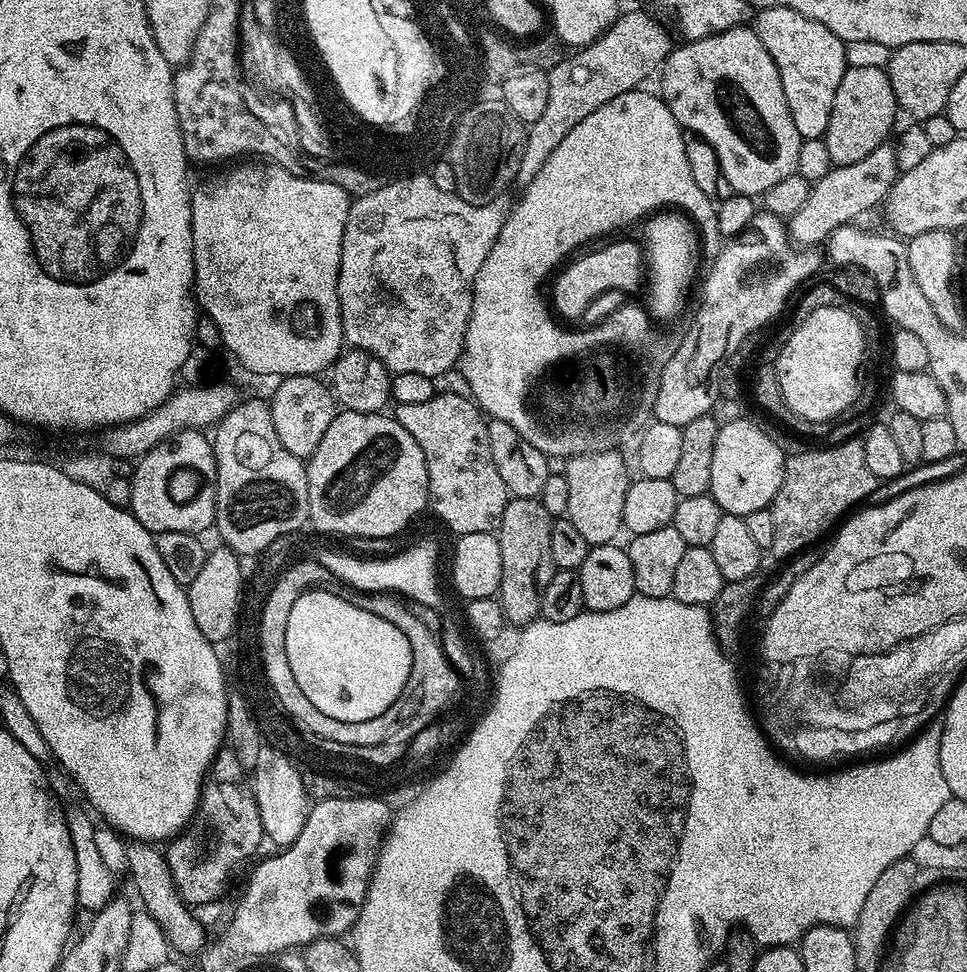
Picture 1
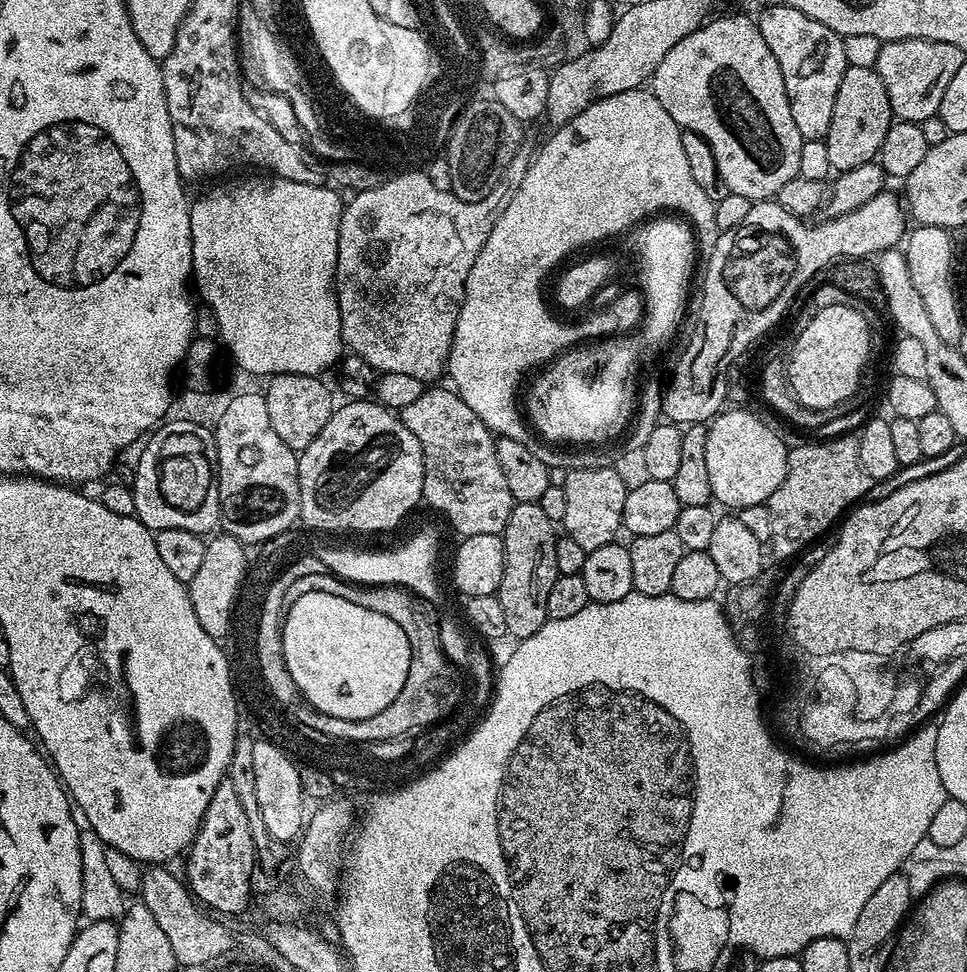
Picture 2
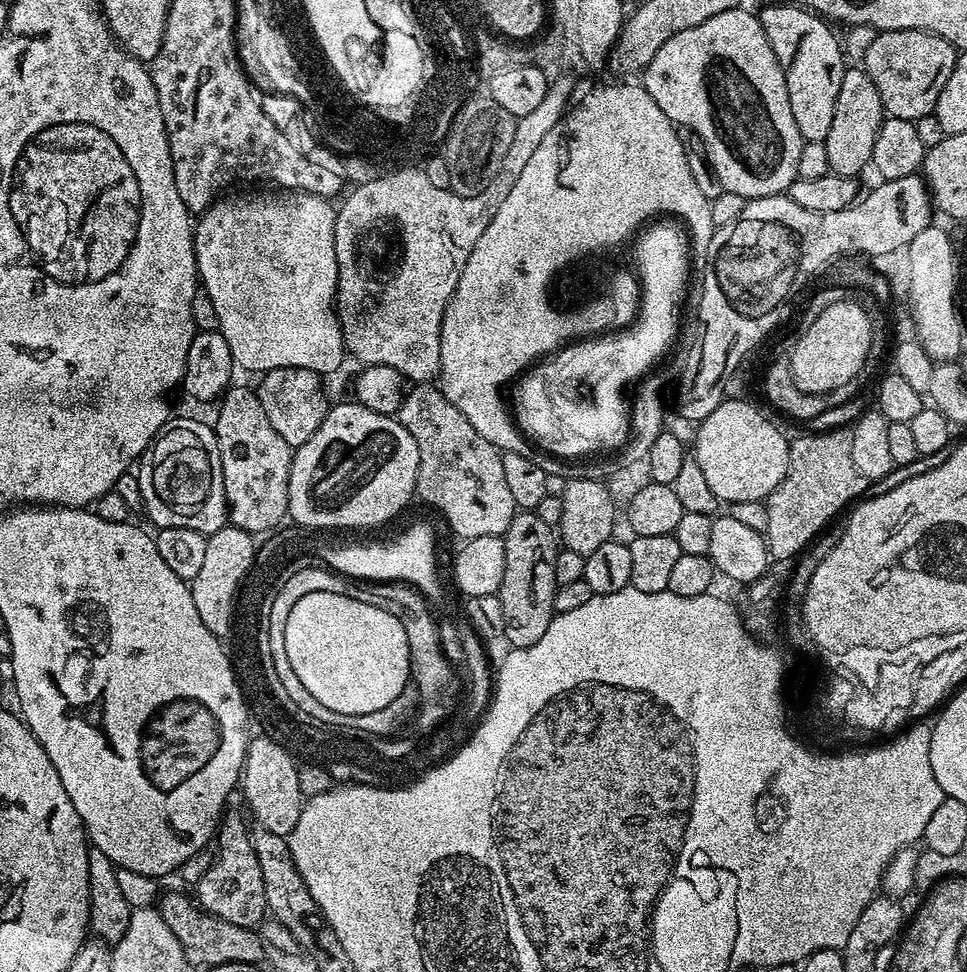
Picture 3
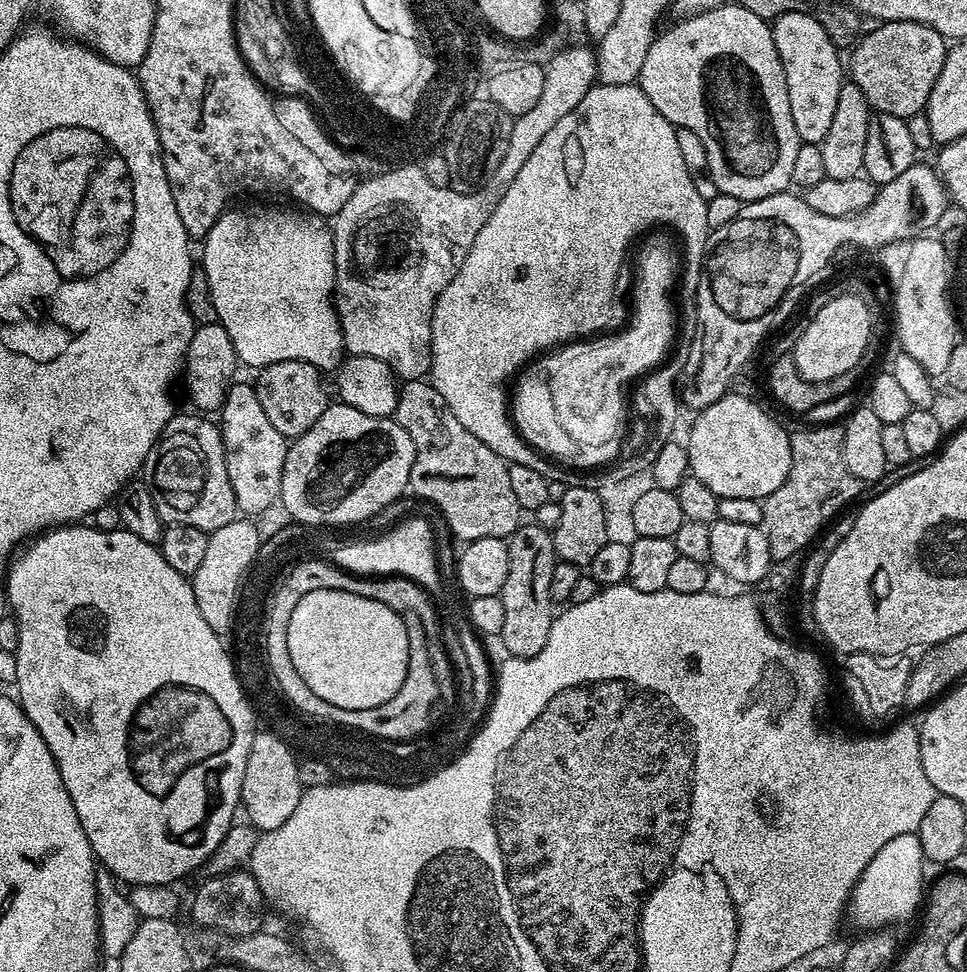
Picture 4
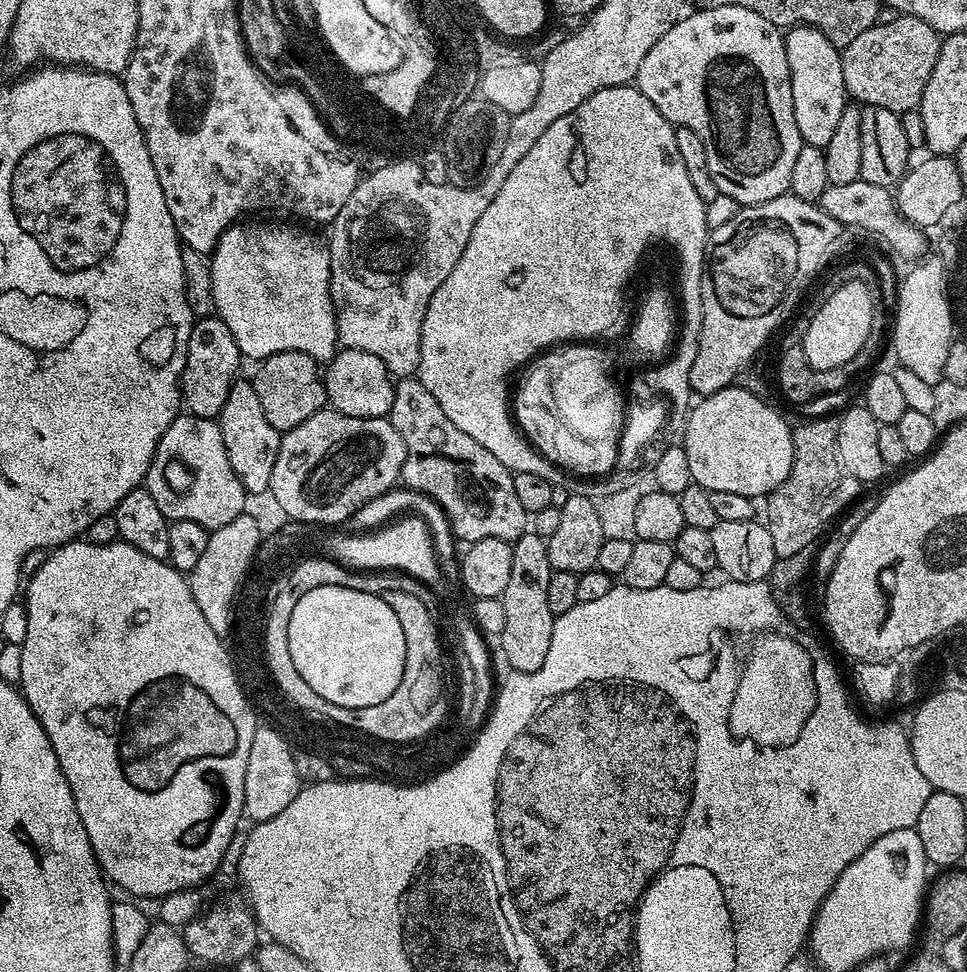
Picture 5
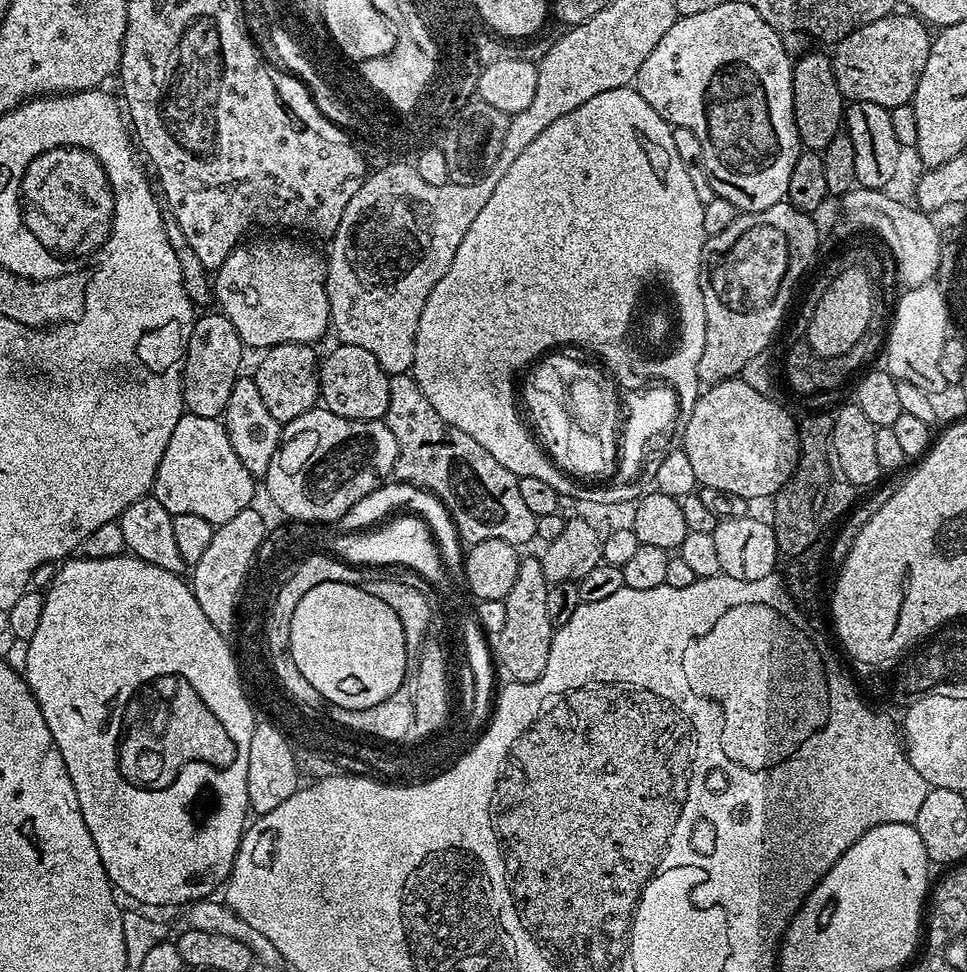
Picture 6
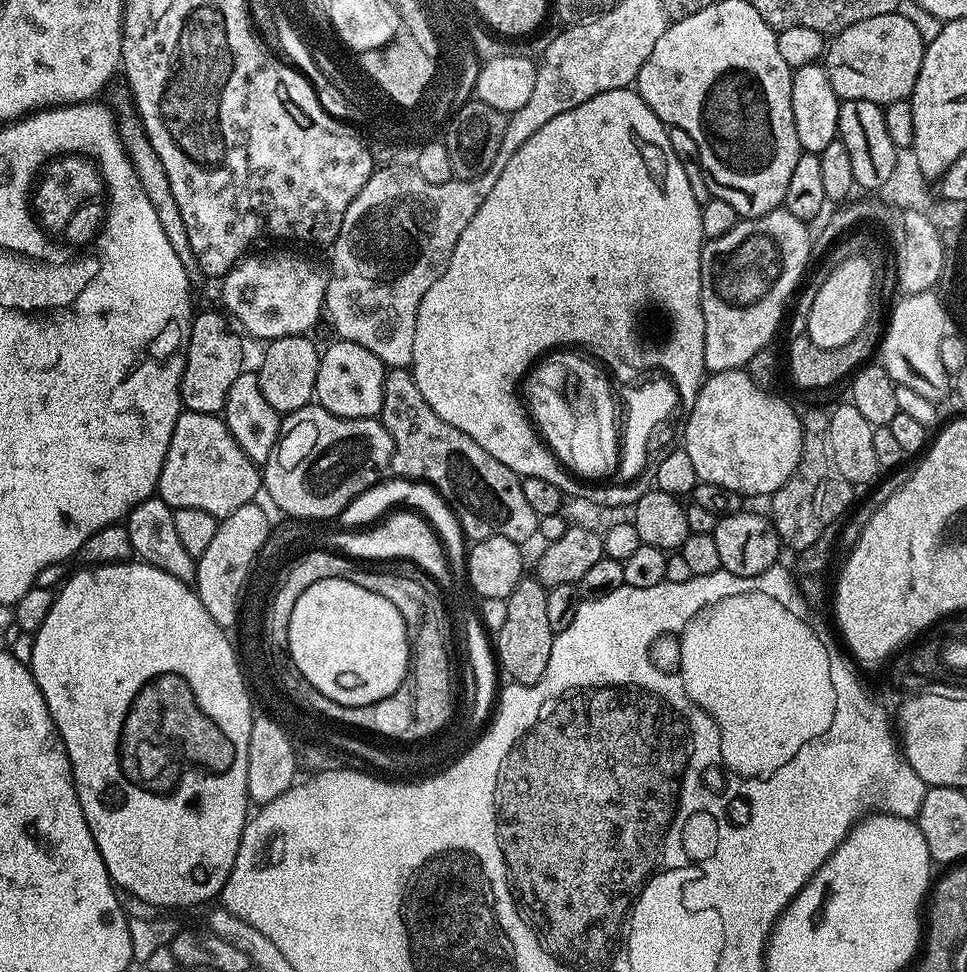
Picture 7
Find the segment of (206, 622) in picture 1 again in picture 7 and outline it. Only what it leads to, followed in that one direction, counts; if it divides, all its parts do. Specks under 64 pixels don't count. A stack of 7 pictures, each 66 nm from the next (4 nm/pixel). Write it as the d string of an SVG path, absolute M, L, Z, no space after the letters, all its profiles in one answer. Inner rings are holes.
M253 502L238 506L234 514L223 517L218 530L214 530L214 539L211 540L206 554L202 554L195 561L194 591L200 597L202 606L206 606L206 614L210 614L210 618L214 618L214 622L218 622L225 630L231 629L237 623L242 593L249 583L253 565L269 535L268 516L258 505L259 503Z

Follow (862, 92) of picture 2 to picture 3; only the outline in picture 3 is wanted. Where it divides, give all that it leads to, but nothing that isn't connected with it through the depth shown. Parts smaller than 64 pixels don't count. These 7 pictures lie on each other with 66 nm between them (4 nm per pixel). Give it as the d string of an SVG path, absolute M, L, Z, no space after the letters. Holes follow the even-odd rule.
M860 66L845 67L842 87L838 89L838 102L834 102L834 119L830 122L830 134L826 134L824 145L830 158L833 172L839 176L859 177L859 172L871 165L874 154L874 138L886 118L878 90Z

